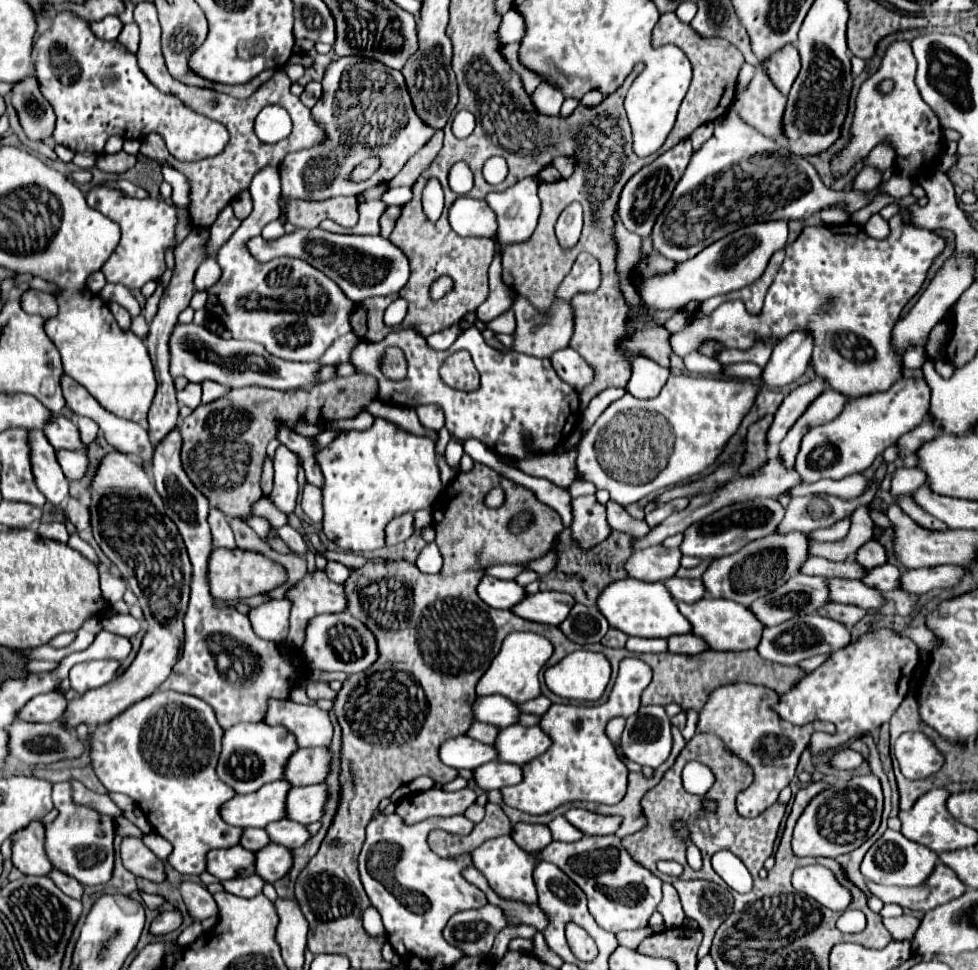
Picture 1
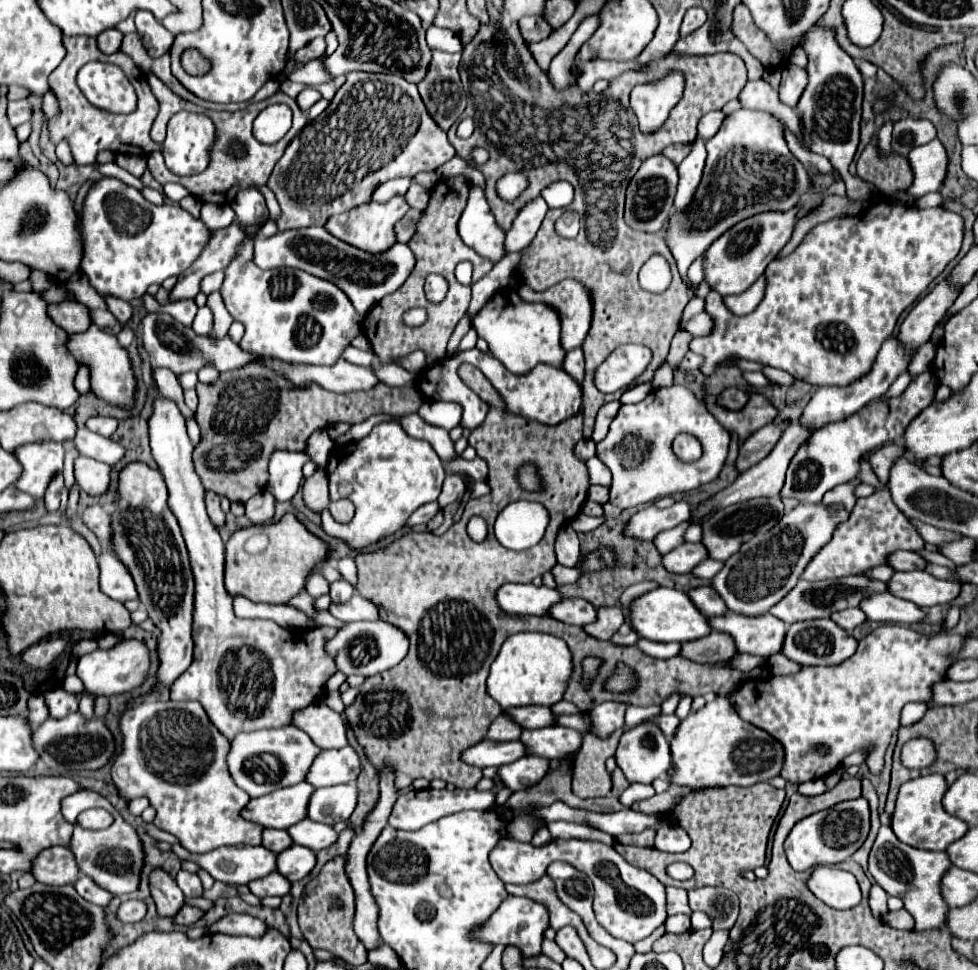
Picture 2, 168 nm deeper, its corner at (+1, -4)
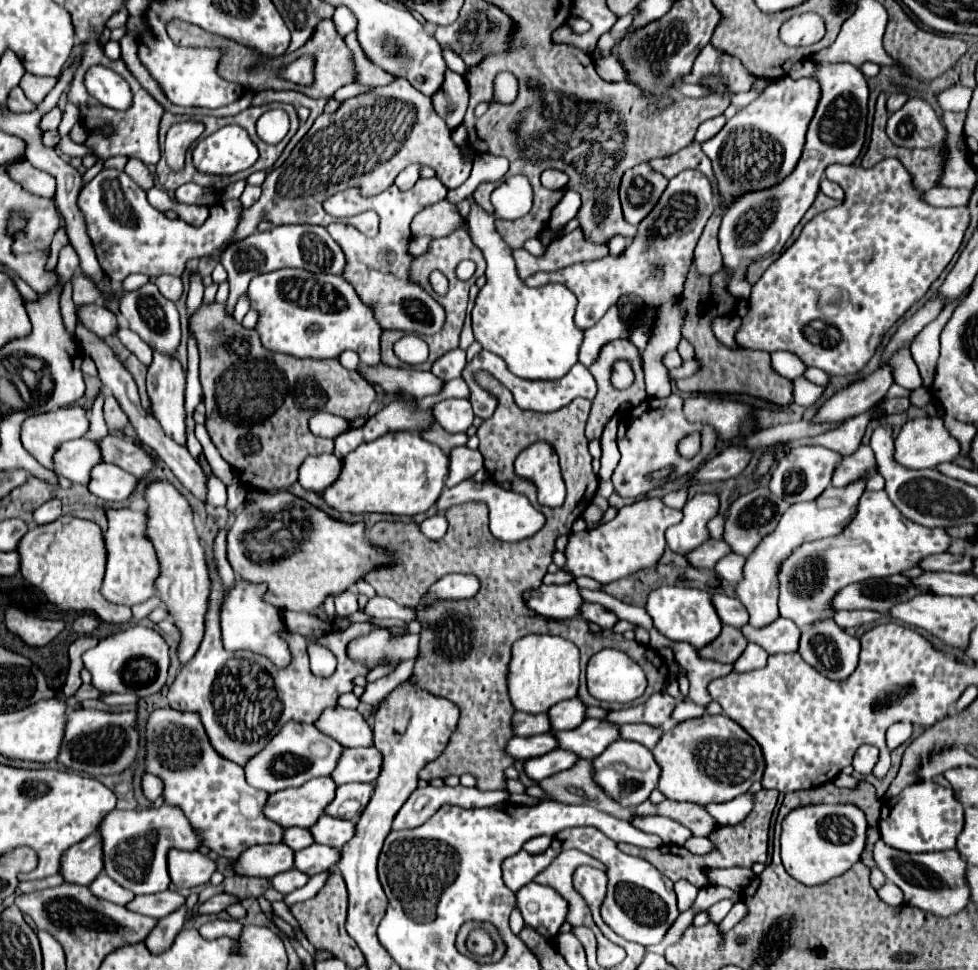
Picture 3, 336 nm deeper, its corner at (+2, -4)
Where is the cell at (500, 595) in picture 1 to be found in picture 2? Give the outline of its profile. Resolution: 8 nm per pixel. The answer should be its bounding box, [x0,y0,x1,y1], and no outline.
[495,584,561,616]

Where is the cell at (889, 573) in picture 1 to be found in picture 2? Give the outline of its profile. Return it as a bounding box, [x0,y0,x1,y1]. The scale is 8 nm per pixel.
[887,570,961,606]

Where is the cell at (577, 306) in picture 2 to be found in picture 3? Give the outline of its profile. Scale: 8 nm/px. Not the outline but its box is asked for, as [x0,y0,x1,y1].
[524,170,716,330]

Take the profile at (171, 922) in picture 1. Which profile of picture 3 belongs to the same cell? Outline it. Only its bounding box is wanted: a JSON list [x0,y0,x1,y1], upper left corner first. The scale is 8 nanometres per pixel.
[200,894,240,914]

